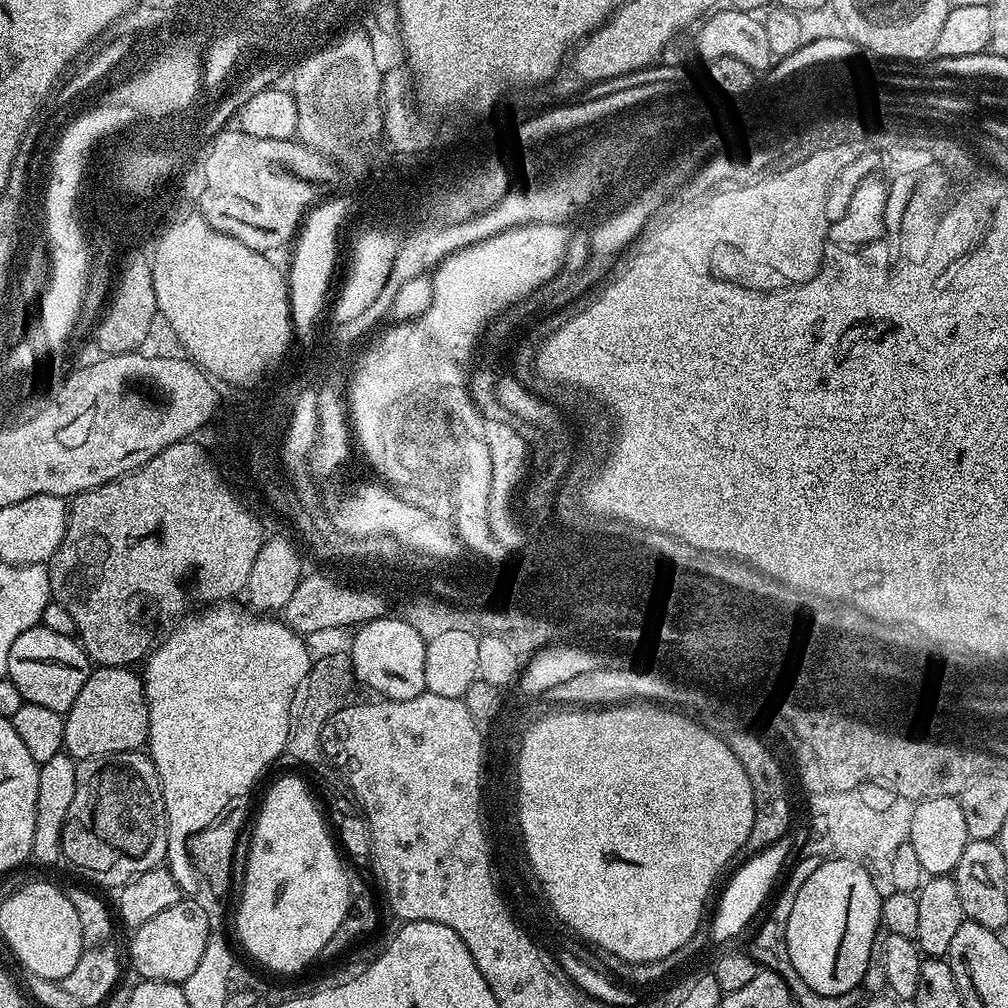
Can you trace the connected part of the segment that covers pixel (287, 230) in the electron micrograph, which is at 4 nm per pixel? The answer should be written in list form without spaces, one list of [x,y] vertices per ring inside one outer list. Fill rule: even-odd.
[[[231,128],[223,129],[214,135],[209,144],[201,148],[202,154],[199,160],[194,162],[193,166],[190,168],[190,172],[184,175],[183,181],[189,183],[193,191],[195,197],[194,204],[195,207],[198,206],[197,211],[199,215],[201,215],[204,220],[209,221],[212,229],[218,230],[220,233],[228,234],[228,236],[235,238],[238,242],[242,242],[244,245],[250,247],[250,250],[254,250],[255,252],[264,252],[267,249],[272,249],[272,247],[279,247],[281,244],[290,244],[295,239],[301,222],[304,219],[304,215],[308,213],[308,209],[327,195],[328,189],[326,189],[325,184],[326,176],[329,170],[332,170],[329,160],[313,151],[313,149],[302,145],[301,142],[295,139],[258,138],[239,128],[230,129]]]

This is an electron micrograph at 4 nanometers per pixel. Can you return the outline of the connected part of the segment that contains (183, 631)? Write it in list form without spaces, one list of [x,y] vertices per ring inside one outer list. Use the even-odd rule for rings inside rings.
[[[217,602],[211,606],[201,607],[193,616],[185,615],[179,621],[180,625],[161,639],[153,647],[143,661],[142,679],[144,682],[144,697],[148,703],[148,743],[146,745],[147,755],[151,756],[152,764],[156,768],[156,773],[162,786],[162,802],[166,806],[166,818],[168,819],[168,854],[166,866],[174,874],[178,882],[181,893],[192,894],[196,887],[201,887],[202,881],[197,875],[197,870],[192,856],[188,853],[188,841],[194,834],[198,834],[206,826],[210,826],[215,820],[220,819],[233,807],[232,804],[239,796],[244,796],[256,784],[256,779],[279,758],[284,756],[288,746],[290,722],[290,706],[297,703],[298,693],[301,691],[306,674],[310,670],[314,659],[313,653],[308,653],[308,648],[304,645],[305,637],[293,630],[283,619],[273,618],[268,614],[261,614],[256,610],[249,610],[240,602]]]

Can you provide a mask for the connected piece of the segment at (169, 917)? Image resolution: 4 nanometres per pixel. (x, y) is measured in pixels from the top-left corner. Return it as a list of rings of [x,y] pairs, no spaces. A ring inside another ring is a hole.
[[[181,898],[162,910],[150,922],[142,922],[131,933],[132,941],[128,944],[128,956],[132,959],[135,975],[140,980],[157,980],[183,985],[190,974],[198,966],[202,954],[206,950],[208,937],[212,935],[214,925],[208,921],[208,912],[200,904],[195,904],[192,898]]]

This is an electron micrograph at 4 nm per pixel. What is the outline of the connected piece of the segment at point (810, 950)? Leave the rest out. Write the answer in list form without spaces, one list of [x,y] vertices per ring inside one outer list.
[[[841,858],[825,859],[812,874],[807,876],[806,882],[802,882],[802,890],[798,890],[798,898],[794,898],[794,910],[790,910],[790,922],[786,922],[786,946],[790,950],[790,962],[794,962],[794,970],[802,974],[802,982],[810,986],[820,996],[835,996],[837,998],[847,997],[847,992],[851,988],[856,988],[860,984],[860,979],[868,972],[868,963],[873,963],[874,957],[871,954],[871,946],[874,944],[874,938],[877,931],[882,928],[881,923],[881,901],[882,892],[876,889],[876,884],[872,881],[872,876],[863,868],[864,864]]]

